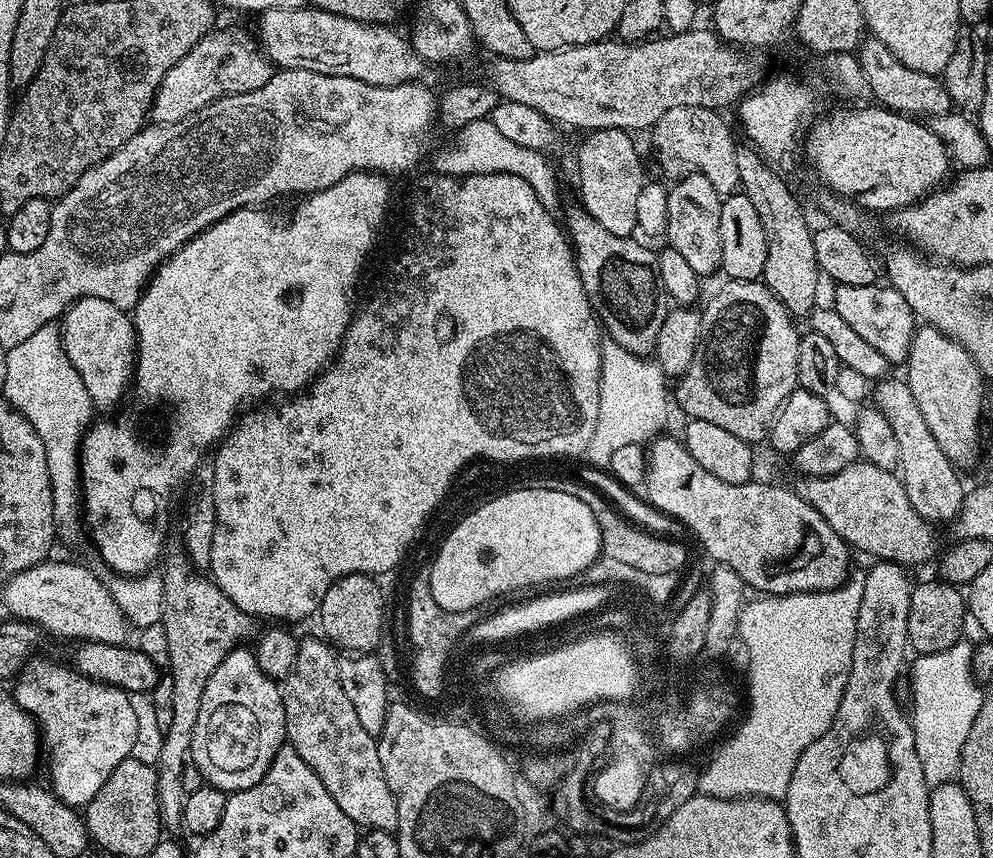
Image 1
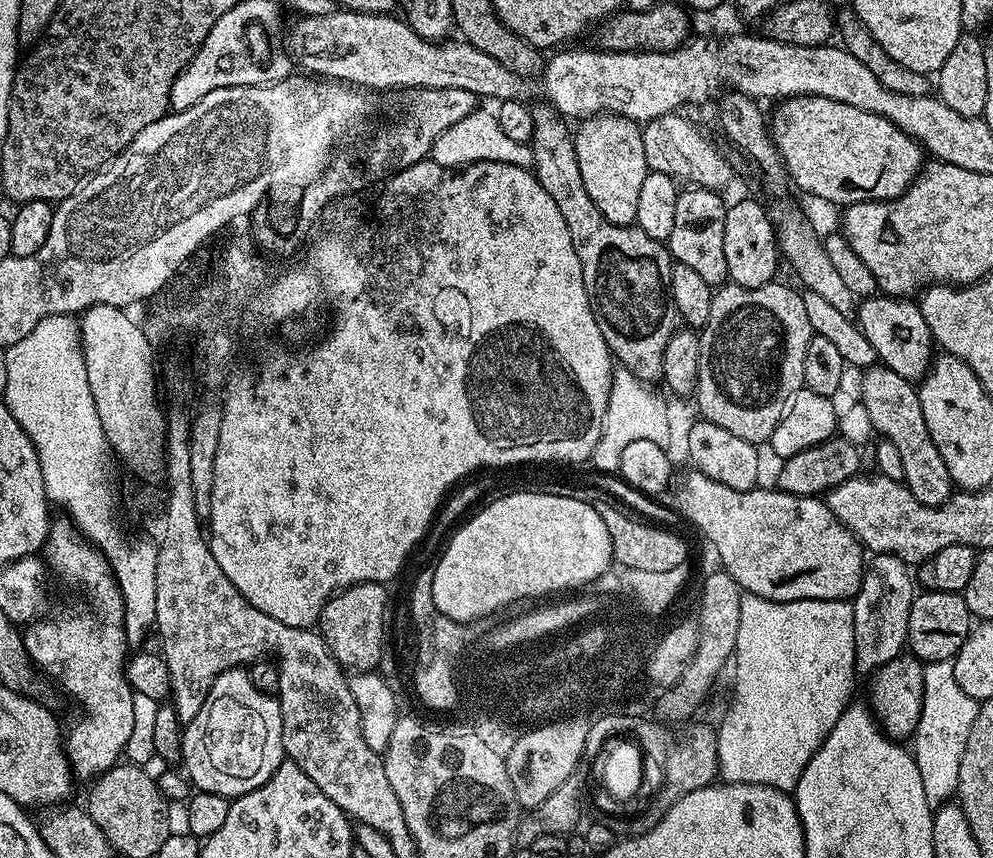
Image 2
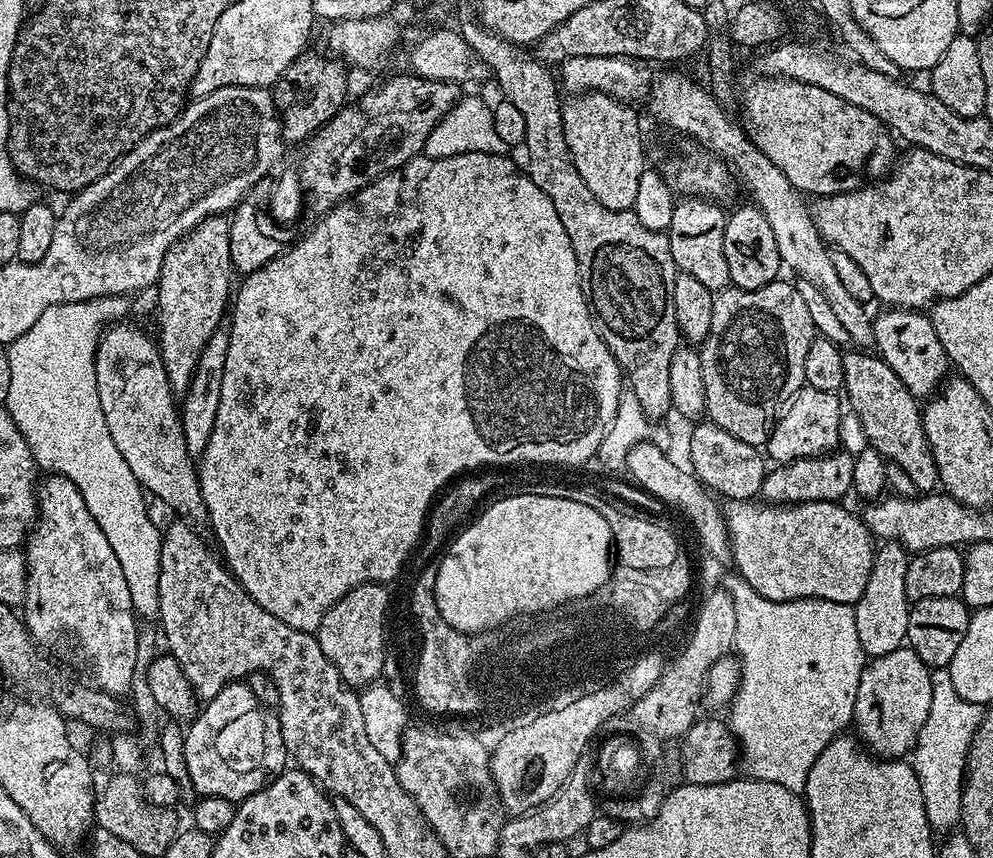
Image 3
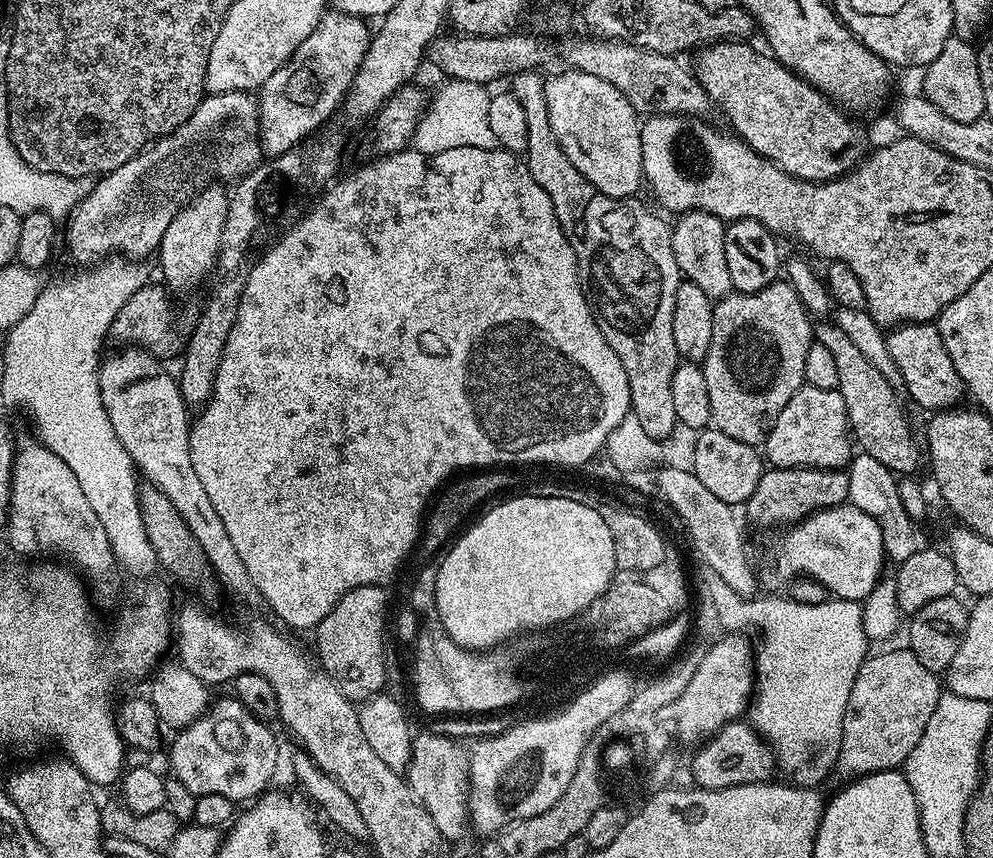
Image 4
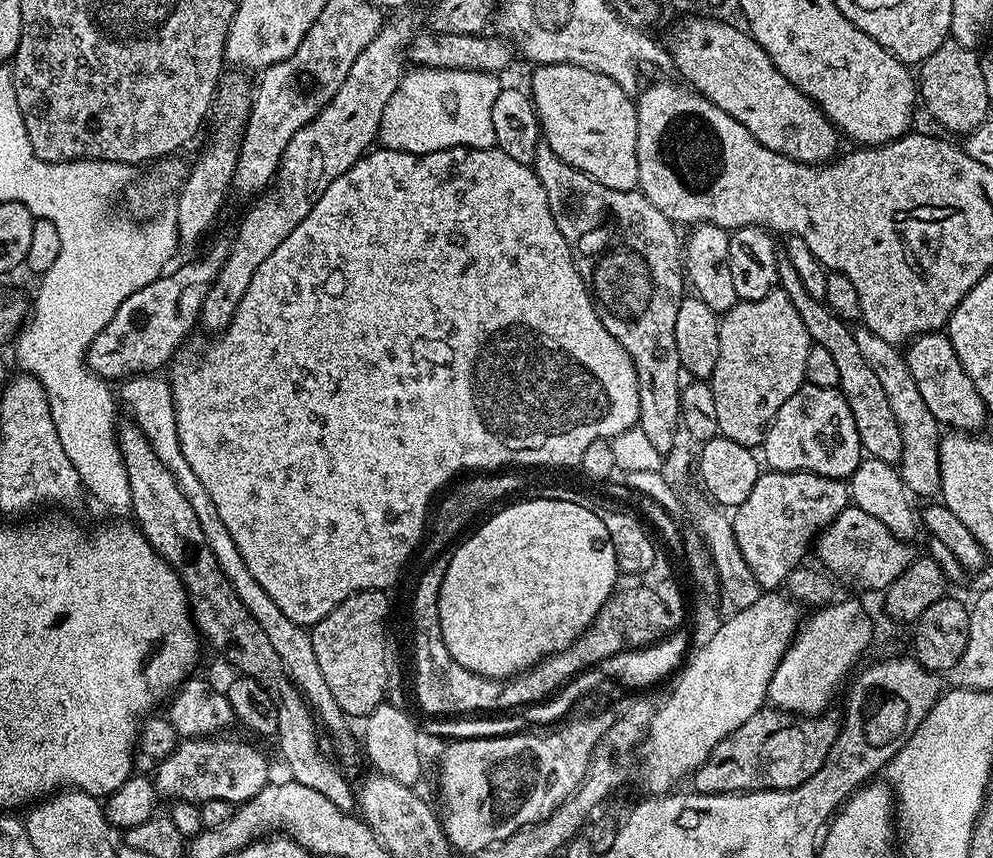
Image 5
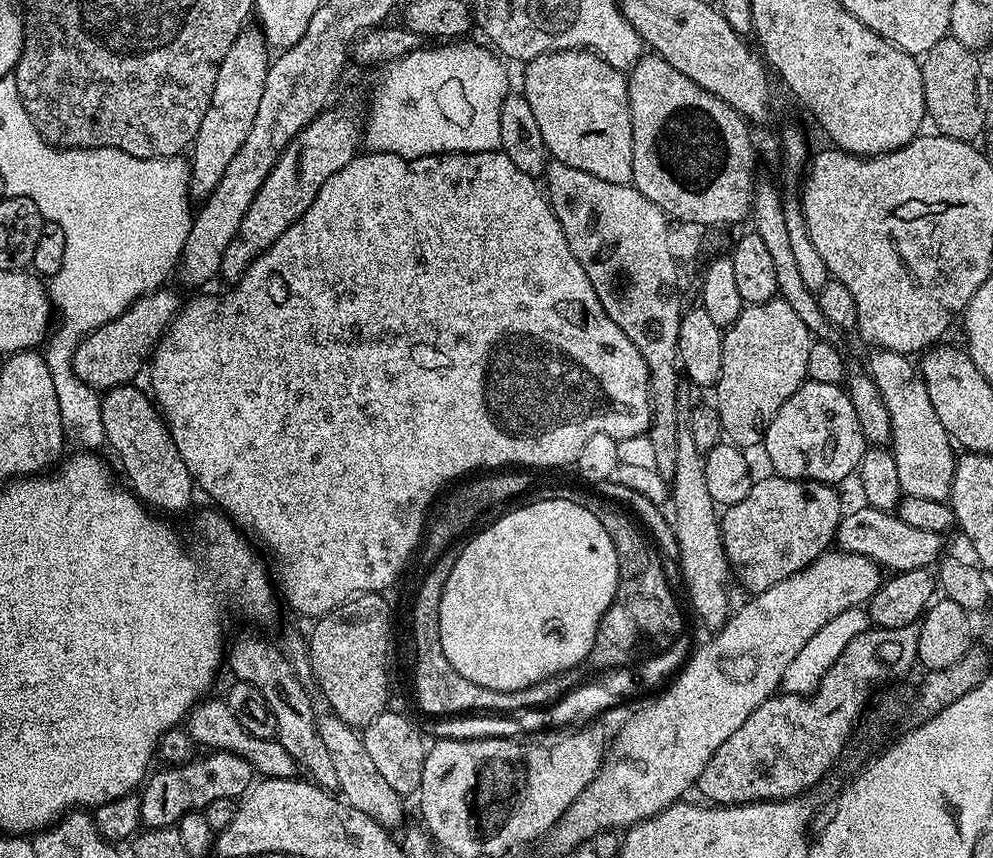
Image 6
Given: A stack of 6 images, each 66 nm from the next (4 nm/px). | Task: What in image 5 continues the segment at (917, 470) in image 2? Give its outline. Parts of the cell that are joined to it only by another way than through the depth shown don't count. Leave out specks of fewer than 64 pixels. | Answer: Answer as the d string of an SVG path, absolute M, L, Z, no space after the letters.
M787 254L778 255L778 278L779 291L784 292L790 302L794 302L794 310L798 310L798 318L802 318L812 343L822 346L822 350L827 350L838 365L839 390L846 398L846 406L850 406L850 414L854 414L854 426L858 426L861 449L869 457L899 465L902 458L902 434L898 430L894 410L890 410L886 390L882 390L874 370L866 366L866 361L858 350L858 342L854 342L853 329L845 321L839 320L823 300L815 300L810 290L802 286L802 278L798 278L798 270L794 270Z

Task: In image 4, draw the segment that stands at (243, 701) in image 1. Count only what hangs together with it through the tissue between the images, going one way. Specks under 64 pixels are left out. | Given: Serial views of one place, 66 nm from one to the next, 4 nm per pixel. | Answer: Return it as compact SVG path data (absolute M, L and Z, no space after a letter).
M219 700L209 707L202 719L175 733L176 741L168 752L171 775L195 796L223 794L237 802L251 801L271 785L268 783L276 772L280 748L275 734L268 729L271 727L250 714L240 700Z

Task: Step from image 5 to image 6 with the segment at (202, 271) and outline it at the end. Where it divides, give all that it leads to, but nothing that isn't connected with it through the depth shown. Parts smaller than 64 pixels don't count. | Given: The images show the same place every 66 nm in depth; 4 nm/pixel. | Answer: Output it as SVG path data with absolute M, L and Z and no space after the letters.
M161 286L155 292L143 296L141 300L135 300L121 316L106 322L96 331L89 332L81 340L72 355L74 374L79 380L86 382L86 386L101 394L110 388L133 383L137 379L135 376L143 368L145 371L157 344L181 307L182 300L179 300L168 286Z

